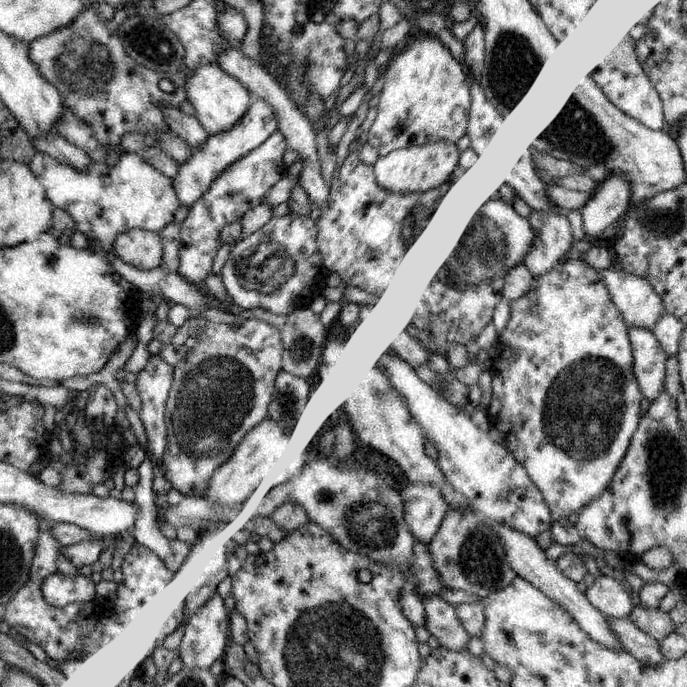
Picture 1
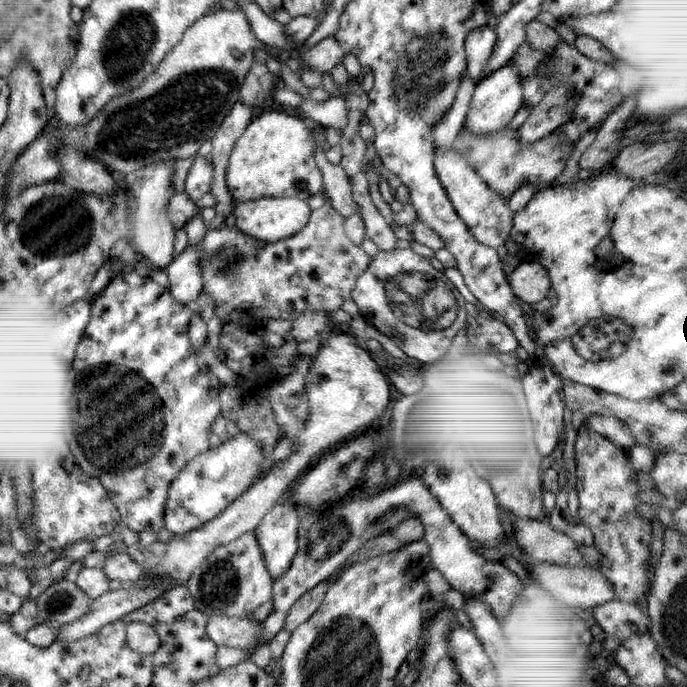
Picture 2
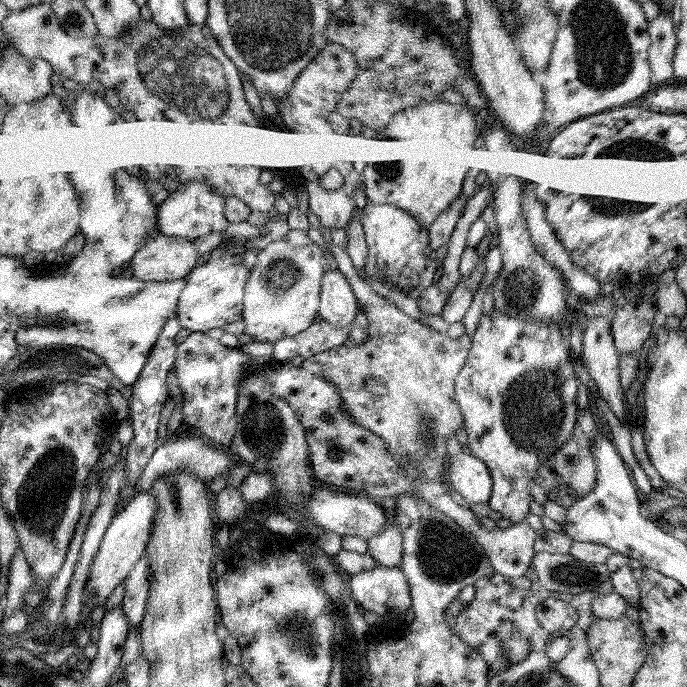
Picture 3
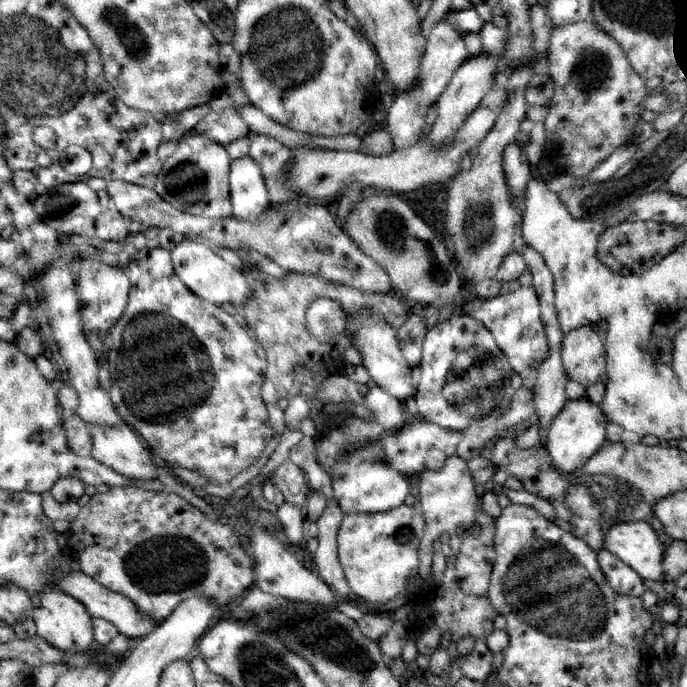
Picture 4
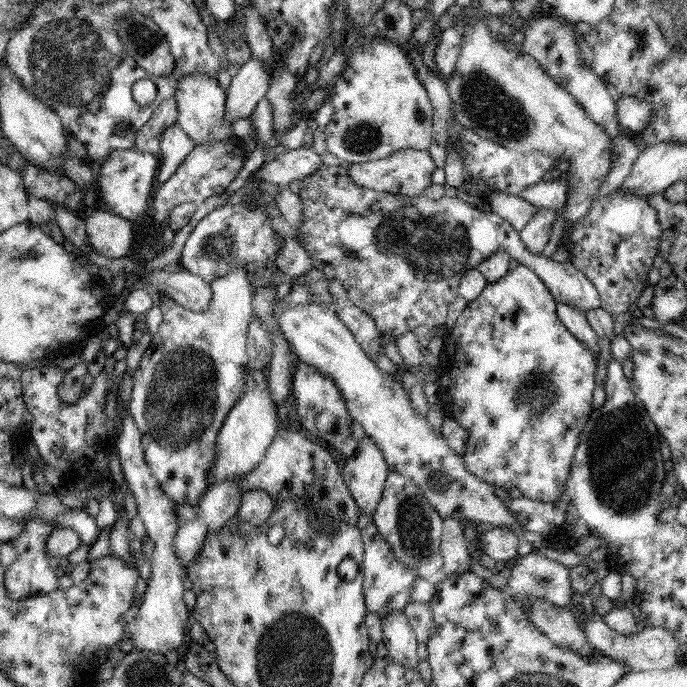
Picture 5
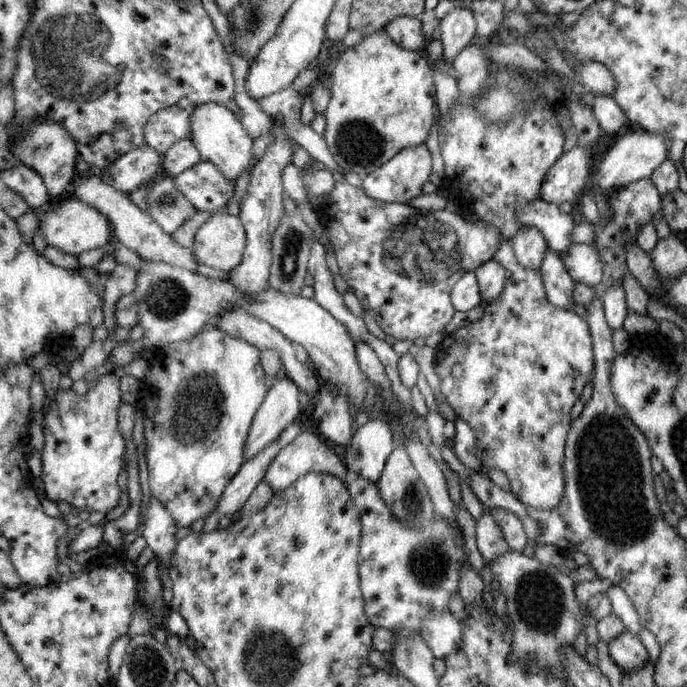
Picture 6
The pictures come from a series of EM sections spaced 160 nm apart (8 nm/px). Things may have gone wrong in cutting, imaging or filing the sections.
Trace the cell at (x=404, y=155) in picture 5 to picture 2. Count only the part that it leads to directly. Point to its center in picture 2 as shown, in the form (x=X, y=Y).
(x=269, y=220)

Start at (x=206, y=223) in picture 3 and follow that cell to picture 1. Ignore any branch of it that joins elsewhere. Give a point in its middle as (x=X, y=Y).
(x=210, y=162)

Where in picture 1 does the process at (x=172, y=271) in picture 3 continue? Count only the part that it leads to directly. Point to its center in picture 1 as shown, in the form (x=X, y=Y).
(x=139, y=249)

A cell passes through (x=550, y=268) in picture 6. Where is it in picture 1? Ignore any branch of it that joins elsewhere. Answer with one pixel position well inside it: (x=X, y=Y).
(x=648, y=362)

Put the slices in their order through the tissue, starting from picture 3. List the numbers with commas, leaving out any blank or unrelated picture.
3, 4, 2, 1, 5, 6

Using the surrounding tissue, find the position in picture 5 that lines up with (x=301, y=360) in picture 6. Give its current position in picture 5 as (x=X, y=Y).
(x=281, y=352)

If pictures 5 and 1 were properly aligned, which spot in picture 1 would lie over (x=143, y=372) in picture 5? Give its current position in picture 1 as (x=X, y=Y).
(x=175, y=384)

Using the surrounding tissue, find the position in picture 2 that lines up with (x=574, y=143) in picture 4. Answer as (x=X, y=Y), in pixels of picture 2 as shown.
(x=593, y=468)

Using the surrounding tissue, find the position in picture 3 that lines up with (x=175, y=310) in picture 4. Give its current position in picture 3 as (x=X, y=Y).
(x=508, y=457)

